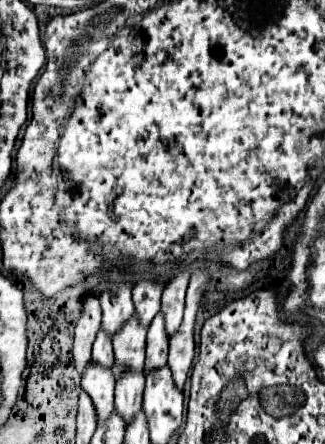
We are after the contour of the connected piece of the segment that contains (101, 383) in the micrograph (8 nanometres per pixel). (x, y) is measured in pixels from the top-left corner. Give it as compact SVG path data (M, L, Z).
M93 362L81 378L81 388L91 396L99 424L105 422L113 412L113 386L115 380L111 370L101 370L101 366L93 366Z

